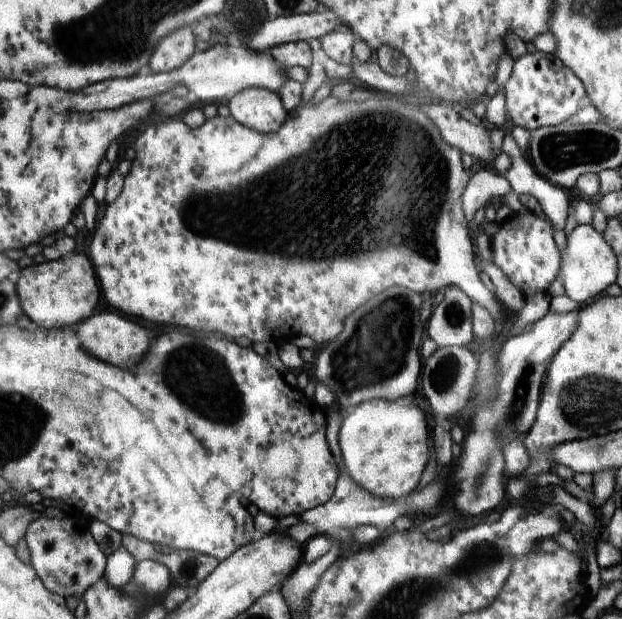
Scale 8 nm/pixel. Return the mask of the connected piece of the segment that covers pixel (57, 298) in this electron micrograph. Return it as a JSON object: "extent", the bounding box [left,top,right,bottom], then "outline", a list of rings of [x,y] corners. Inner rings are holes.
{"extent":[16,252,99,329],"outline":[[[74,252],[59,260],[41,263],[41,265],[22,270],[16,277],[16,282],[27,315],[35,323],[49,329],[49,327],[77,325],[79,321],[87,319],[93,313],[99,301],[95,274],[89,258]]]}

